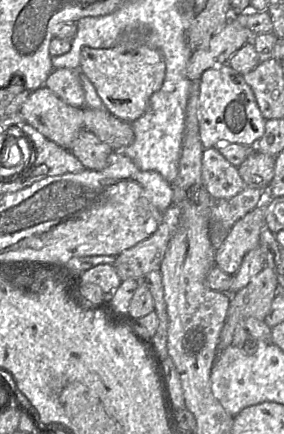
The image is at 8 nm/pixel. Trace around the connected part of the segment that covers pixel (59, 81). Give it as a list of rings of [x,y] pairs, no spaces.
[[[54,69],[48,76],[44,86],[66,104],[76,108],[86,107],[85,93],[77,70]]]

